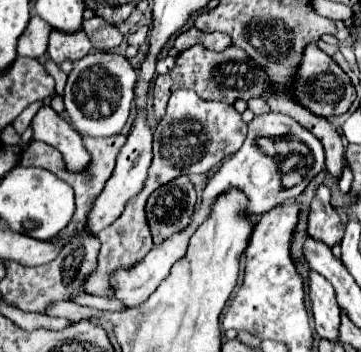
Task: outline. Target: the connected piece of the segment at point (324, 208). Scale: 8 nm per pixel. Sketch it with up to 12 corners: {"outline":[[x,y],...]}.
{"outline":[[320,185],[310,201],[308,235],[334,245],[344,225]]}

